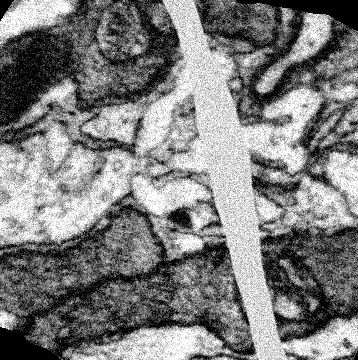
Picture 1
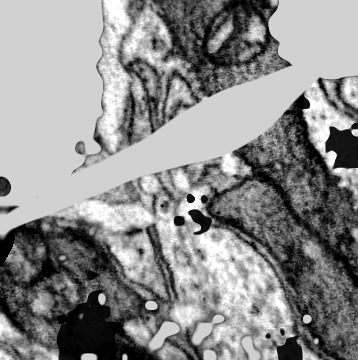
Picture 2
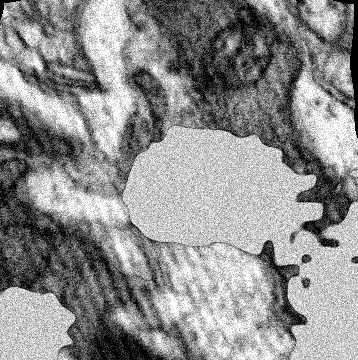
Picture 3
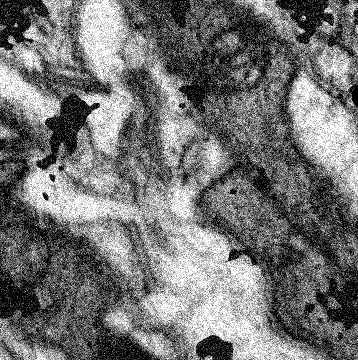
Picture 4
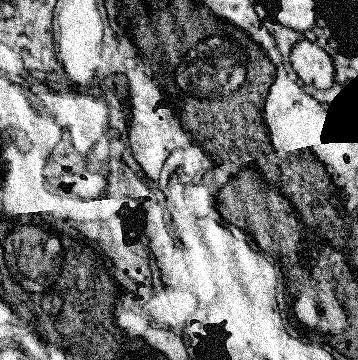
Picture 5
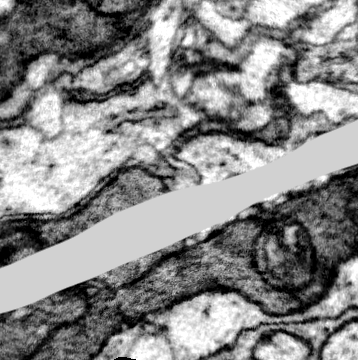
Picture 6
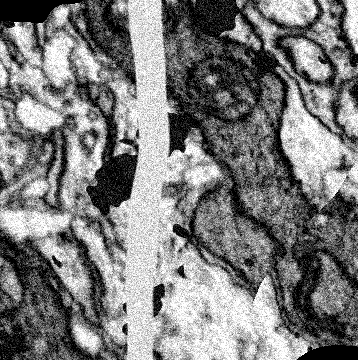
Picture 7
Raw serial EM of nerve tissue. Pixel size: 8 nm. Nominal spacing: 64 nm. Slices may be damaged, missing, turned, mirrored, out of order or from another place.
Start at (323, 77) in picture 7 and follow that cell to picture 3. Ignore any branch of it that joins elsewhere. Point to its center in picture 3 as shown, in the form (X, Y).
(342, 69)

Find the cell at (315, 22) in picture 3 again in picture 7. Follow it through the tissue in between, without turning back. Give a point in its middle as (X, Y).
(287, 3)

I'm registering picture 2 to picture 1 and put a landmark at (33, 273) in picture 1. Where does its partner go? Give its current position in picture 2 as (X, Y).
(321, 288)

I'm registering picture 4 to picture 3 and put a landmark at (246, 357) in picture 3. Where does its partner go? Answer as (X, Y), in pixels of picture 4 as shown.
(246, 357)

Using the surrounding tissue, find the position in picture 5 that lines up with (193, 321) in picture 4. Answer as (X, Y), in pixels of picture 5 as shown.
(210, 318)

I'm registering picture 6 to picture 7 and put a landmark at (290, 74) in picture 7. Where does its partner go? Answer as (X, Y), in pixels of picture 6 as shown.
(280, 319)

